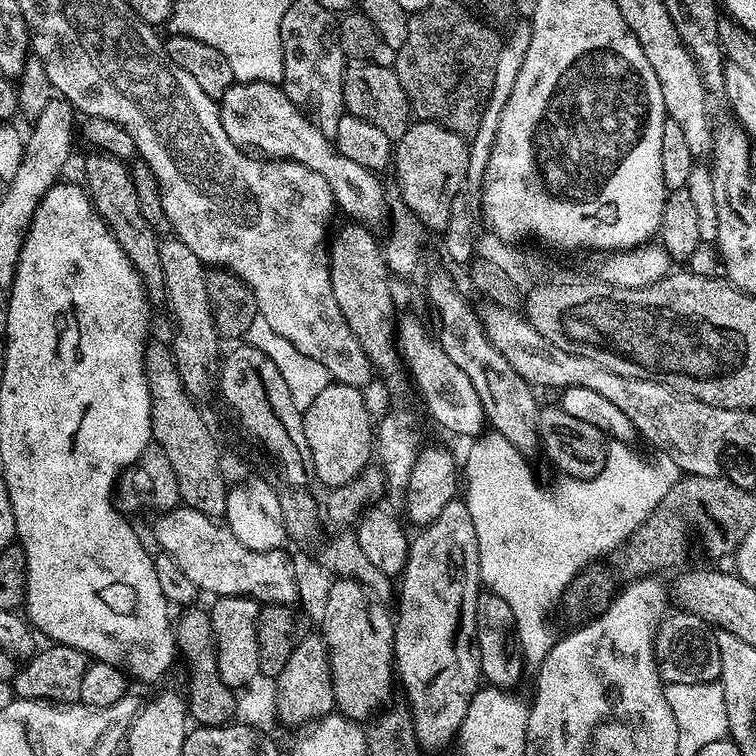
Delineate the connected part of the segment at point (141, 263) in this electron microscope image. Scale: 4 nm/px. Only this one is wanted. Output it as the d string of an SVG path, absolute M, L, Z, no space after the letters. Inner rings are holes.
M93 151L84 160L84 180L86 191L95 205L100 206L102 218L108 224L112 236L122 245L125 254L130 258L132 265L136 267L136 275L139 276L144 286L150 286L147 295L152 297L158 294L158 290L164 290L161 259L159 257L160 240L157 229L146 222L142 216L142 209L138 202L138 191L132 182L132 173L129 165L123 159L107 155L102 151Z

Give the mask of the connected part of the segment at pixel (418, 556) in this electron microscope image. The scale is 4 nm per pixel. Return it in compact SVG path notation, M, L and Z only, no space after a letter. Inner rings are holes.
M463 499L451 500L446 506L442 506L442 512L429 524L423 525L415 537L411 537L408 545L408 560L398 580L398 596L400 592L400 613L395 613L394 627L394 668L398 678L404 682L406 703L412 713L412 729L416 735L416 743L426 753L436 752L444 747L450 740L457 739L462 722L466 718L466 710L470 710L470 702L474 694L481 687L480 675L480 651L476 648L476 601L482 595L482 581L480 578L480 559L478 558L478 538L474 534L474 518L470 518L470 510L464 505Z

